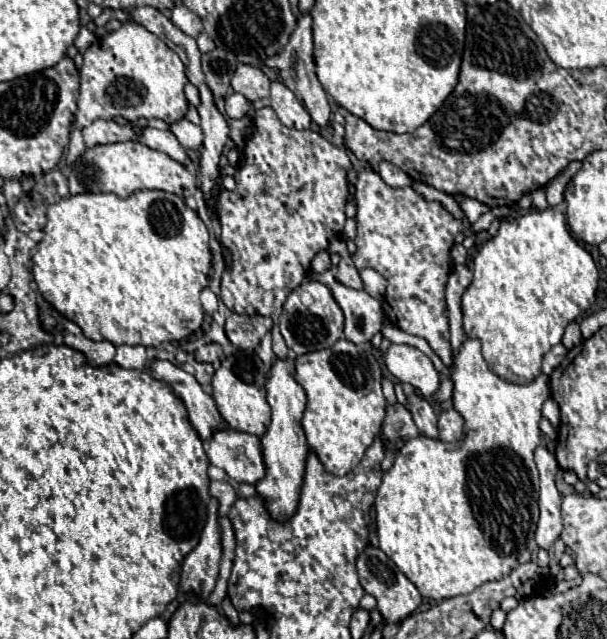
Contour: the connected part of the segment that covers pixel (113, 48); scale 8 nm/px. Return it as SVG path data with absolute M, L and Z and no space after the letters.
M122 23L118 31L108 33L106 37L98 39L84 51L84 63L80 67L80 97L78 97L78 111L76 123L78 127L90 125L94 119L114 119L124 117L128 121L136 119L162 119L166 123L180 121L188 111L188 101L184 97L184 85L188 83L184 73L184 63L180 57L154 33L144 29L138 23Z

